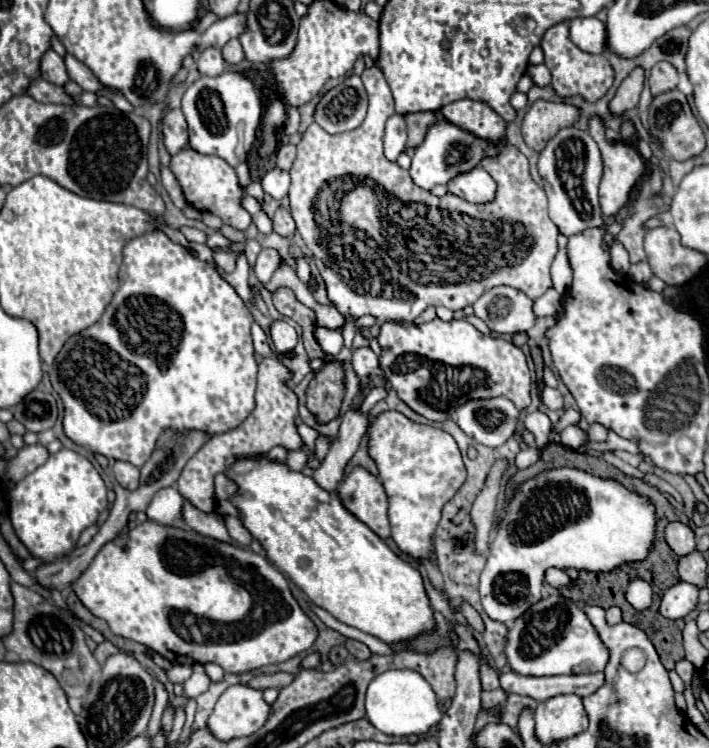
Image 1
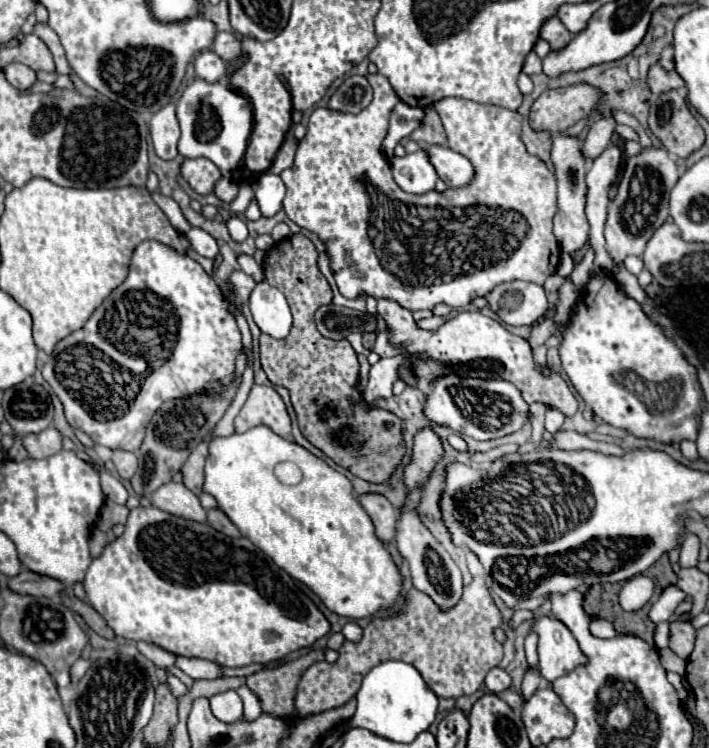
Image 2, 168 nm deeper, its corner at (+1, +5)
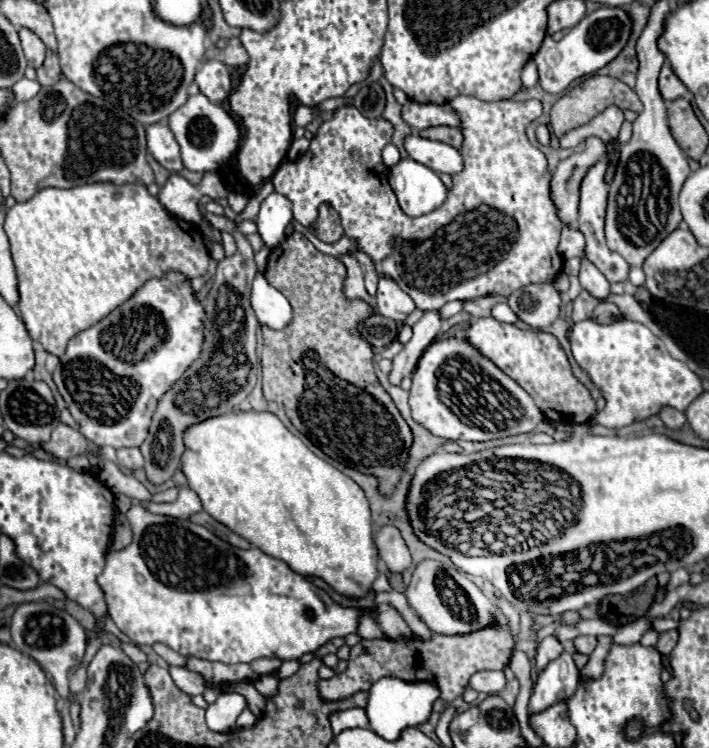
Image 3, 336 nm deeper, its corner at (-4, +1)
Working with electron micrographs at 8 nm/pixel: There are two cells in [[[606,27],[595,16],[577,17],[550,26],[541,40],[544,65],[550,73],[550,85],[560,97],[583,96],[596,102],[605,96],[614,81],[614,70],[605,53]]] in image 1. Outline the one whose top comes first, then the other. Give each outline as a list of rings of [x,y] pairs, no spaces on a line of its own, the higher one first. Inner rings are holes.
[[[596,15],[569,20],[569,36],[583,52],[605,53],[606,27]]]
[[[569,21],[550,26],[541,40],[544,51],[544,65],[550,73],[550,85],[560,97],[583,96],[588,102],[596,102],[605,96],[614,81],[614,70],[610,66],[607,53],[595,54],[583,52],[573,44],[569,36]]]

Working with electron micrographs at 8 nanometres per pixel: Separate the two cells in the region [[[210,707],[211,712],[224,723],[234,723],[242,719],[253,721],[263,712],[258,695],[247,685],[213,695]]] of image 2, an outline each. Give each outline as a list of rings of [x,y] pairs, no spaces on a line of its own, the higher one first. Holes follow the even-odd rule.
[[[247,685],[239,687],[239,689],[236,689],[236,691],[243,701],[243,719],[247,721],[257,719],[257,717],[261,715],[261,712],[263,712],[262,704],[260,703],[258,695],[253,693],[253,691],[251,691]]]
[[[236,690],[213,695],[210,699],[210,707],[211,712],[224,723],[234,723],[242,720],[244,716],[243,701]]]

